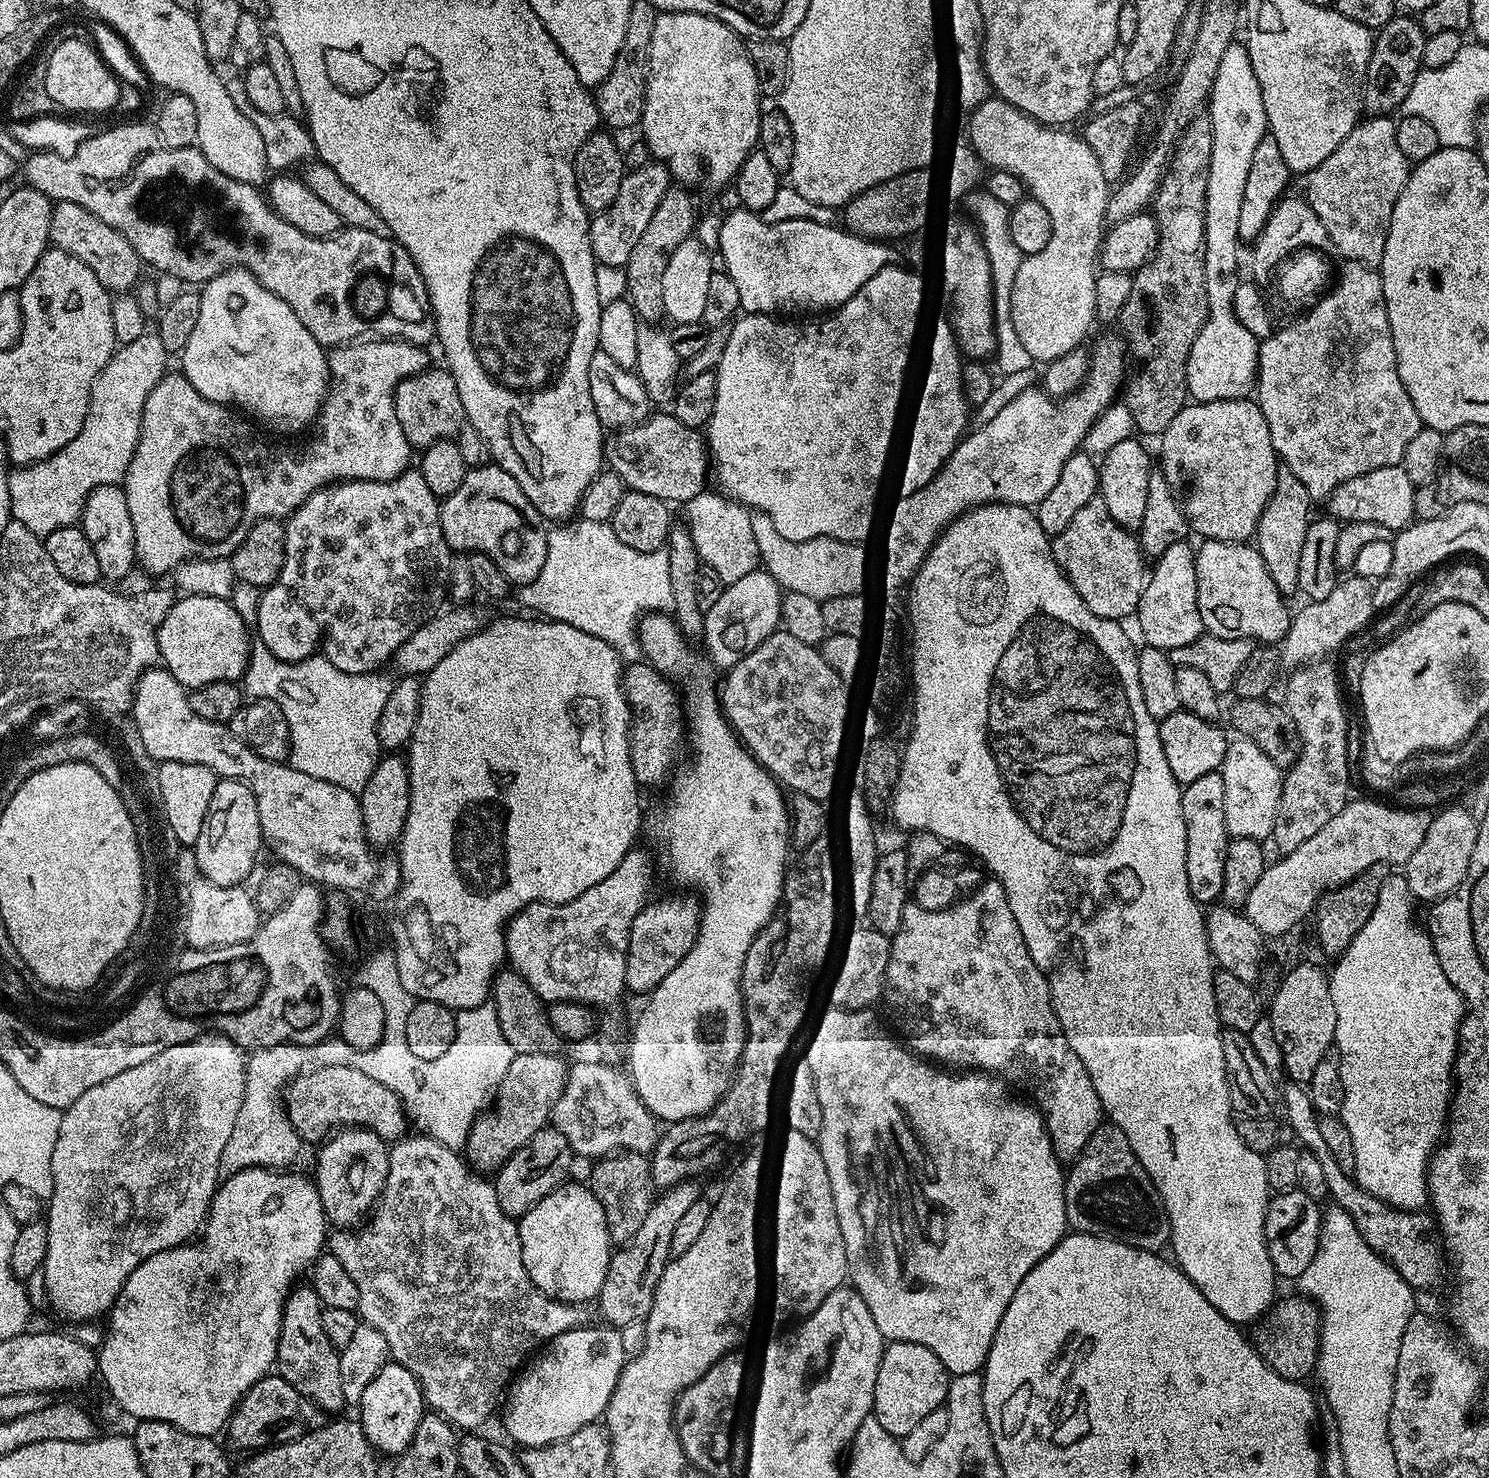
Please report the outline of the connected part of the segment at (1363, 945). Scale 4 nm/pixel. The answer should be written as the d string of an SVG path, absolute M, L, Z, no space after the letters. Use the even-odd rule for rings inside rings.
M1403 874L1385 875L1380 881L1378 902L1374 906L1374 914L1370 914L1370 918L1366 918L1366 926L1362 926L1362 930L1358 930L1354 942L1350 942L1348 949L1335 961L1336 969L1331 969L1328 977L1330 998L1334 998L1334 1010L1336 1011L1334 1052L1340 1057L1340 1073L1344 1087L1344 1105L1341 1106L1338 1116L1343 1120L1346 1130L1350 1130L1350 1142L1354 1142L1354 1162L1356 1163L1354 1179L1365 1192L1384 1200L1392 1208L1401 1208L1403 1212L1423 1209L1429 1203L1428 1162L1432 1159L1432 1153L1436 1151L1446 1132L1454 1095L1454 1069L1456 1054L1460 1047L1460 1023L1464 1021L1466 1011L1464 998L1452 984L1450 973L1442 970L1442 962L1438 962L1438 954L1434 950L1432 939L1428 937L1427 931L1421 925L1419 928L1412 921L1412 915L1416 912L1415 906L1417 907L1407 878Z

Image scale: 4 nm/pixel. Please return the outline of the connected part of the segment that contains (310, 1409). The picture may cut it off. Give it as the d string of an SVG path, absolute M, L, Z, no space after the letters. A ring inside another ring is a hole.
M269 1374L254 1386L232 1409L232 1415L226 1425L226 1436L229 1436L240 1448L247 1450L263 1450L273 1444L285 1444L303 1436L305 1432L315 1429L318 1424L318 1409L306 1397L298 1394L290 1382L286 1382L279 1374Z

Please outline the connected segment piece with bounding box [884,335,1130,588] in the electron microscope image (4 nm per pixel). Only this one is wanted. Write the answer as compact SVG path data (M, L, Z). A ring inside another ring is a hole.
M1119 335L1116 336L1106 337L1105 340L1097 346L1096 352L1094 351L1091 359L1091 368L1089 370L1088 378L1075 393L1066 396L1063 399L1056 399L1055 397L1048 395L1043 387L1033 386L1027 388L1025 392L1019 393L1017 397L1010 400L1008 404L1005 404L1004 408L998 410L992 420L987 421L983 426L980 426L984 428L978 429L972 437L969 435L967 438L961 439L960 443L957 444L956 449L952 452L952 455L945 461L944 467L936 473L935 479L928 484L928 487L923 488L921 492L915 492L910 496L897 499L895 503L891 505L891 508L893 507L892 517L889 518L888 529L884 532L884 584L886 587L900 588L907 580L909 580L909 582L915 581L917 573L920 572L925 561L928 560L937 541L940 540L942 533L945 529L951 527L951 525L965 513L968 513L975 508L980 508L983 504L1023 504L1025 506L1039 506L1046 498L1046 494L1050 494L1050 490L1054 490L1054 486L1058 486L1058 480L1062 478L1062 470L1063 467L1066 466L1068 459L1070 459L1075 452L1081 451L1082 445L1087 438L1088 431L1092 428L1092 424L1095 423L1112 404L1117 403L1119 396L1116 395L1118 395L1119 392L1121 395L1122 389L1125 387L1126 375L1124 376L1124 371L1126 371L1127 368L1129 371L1130 360L1126 355L1125 341L1121 339Z

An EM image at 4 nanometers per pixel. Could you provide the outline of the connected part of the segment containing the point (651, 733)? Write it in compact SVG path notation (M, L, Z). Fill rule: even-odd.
M647 662L629 663L620 678L630 713L628 753L634 778L640 786L656 784L669 775L668 763L680 744L680 736L682 740L682 700L668 684L671 684L669 679Z

